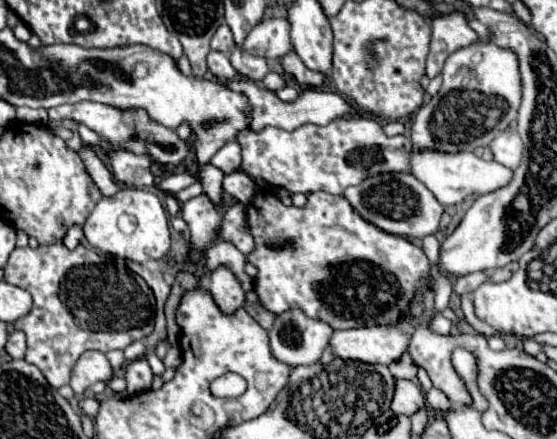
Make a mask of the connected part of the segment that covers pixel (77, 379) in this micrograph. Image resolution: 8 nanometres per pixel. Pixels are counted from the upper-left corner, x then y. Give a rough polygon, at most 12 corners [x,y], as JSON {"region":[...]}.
{"region":[[102,351],[84,353],[72,369],[76,397],[96,381],[108,381],[112,367]]}

